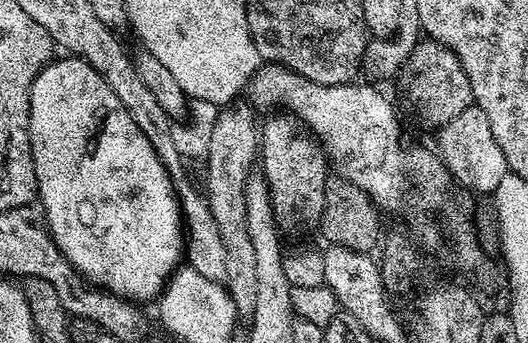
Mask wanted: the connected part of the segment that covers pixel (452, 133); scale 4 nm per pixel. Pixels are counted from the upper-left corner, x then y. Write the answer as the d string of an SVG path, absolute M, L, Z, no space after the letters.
M476 105L468 107L451 122L442 125L438 132L440 132L438 153L450 177L456 183L458 181L475 192L485 194L491 194L498 188L500 179L506 176L508 168L503 152L491 131L491 122L483 110L479 110Z

